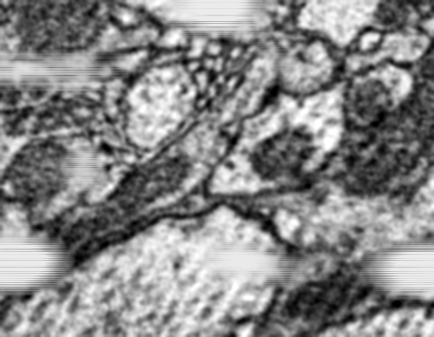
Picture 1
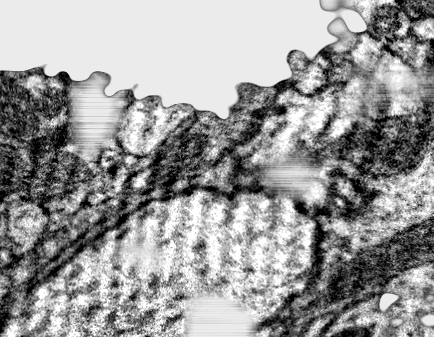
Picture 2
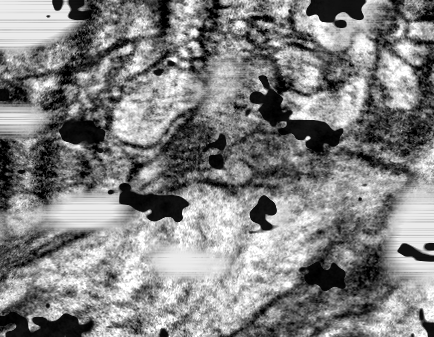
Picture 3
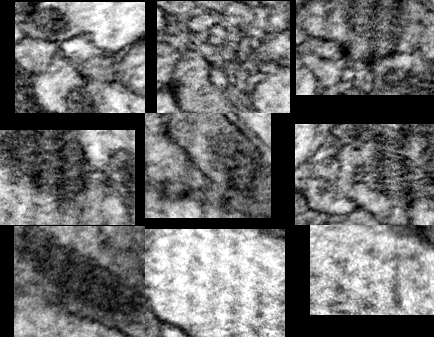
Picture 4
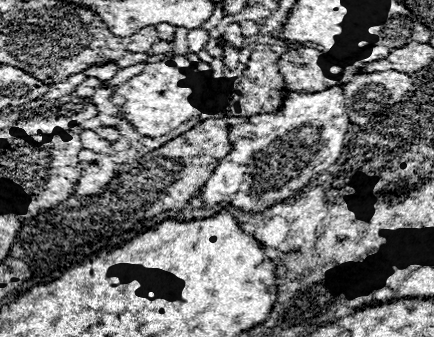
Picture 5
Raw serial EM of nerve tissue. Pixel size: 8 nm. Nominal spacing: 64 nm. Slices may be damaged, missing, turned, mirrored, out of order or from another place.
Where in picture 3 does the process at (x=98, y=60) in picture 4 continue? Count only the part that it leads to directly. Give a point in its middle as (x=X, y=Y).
(x=332, y=71)

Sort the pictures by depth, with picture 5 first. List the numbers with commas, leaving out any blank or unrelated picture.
5, 1, 4, 2, 3

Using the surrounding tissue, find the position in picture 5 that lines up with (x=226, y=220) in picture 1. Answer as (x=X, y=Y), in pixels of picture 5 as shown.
(x=225, y=222)

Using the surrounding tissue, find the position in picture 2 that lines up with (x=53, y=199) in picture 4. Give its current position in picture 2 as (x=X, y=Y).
(x=379, y=189)

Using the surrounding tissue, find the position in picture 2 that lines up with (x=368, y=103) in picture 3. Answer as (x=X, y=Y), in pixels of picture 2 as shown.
(x=365, y=106)

